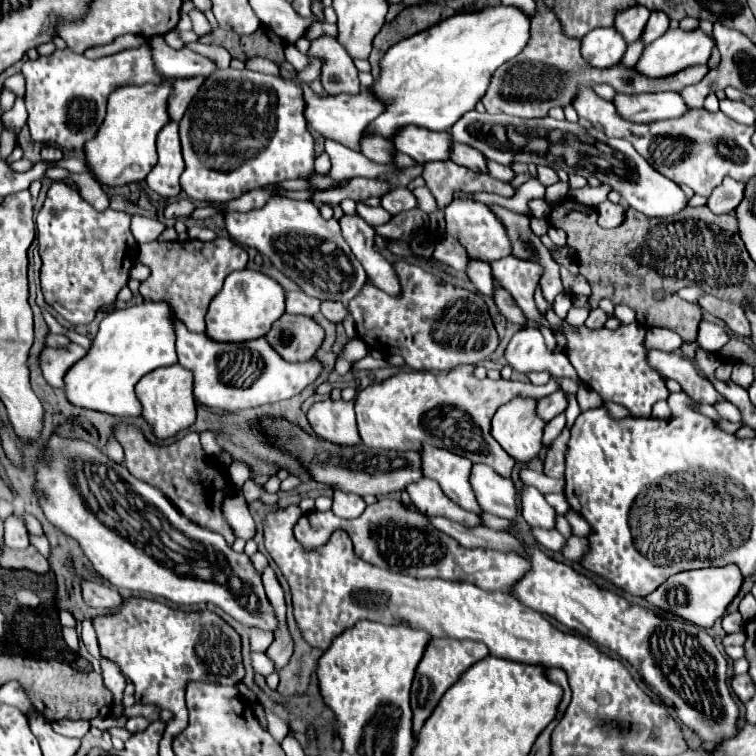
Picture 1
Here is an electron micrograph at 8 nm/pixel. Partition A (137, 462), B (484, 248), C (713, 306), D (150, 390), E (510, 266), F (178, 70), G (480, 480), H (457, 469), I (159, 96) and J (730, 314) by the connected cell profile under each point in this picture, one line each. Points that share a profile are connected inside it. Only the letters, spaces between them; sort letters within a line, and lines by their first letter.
A
B
C J
D
E
F
G
H
I

